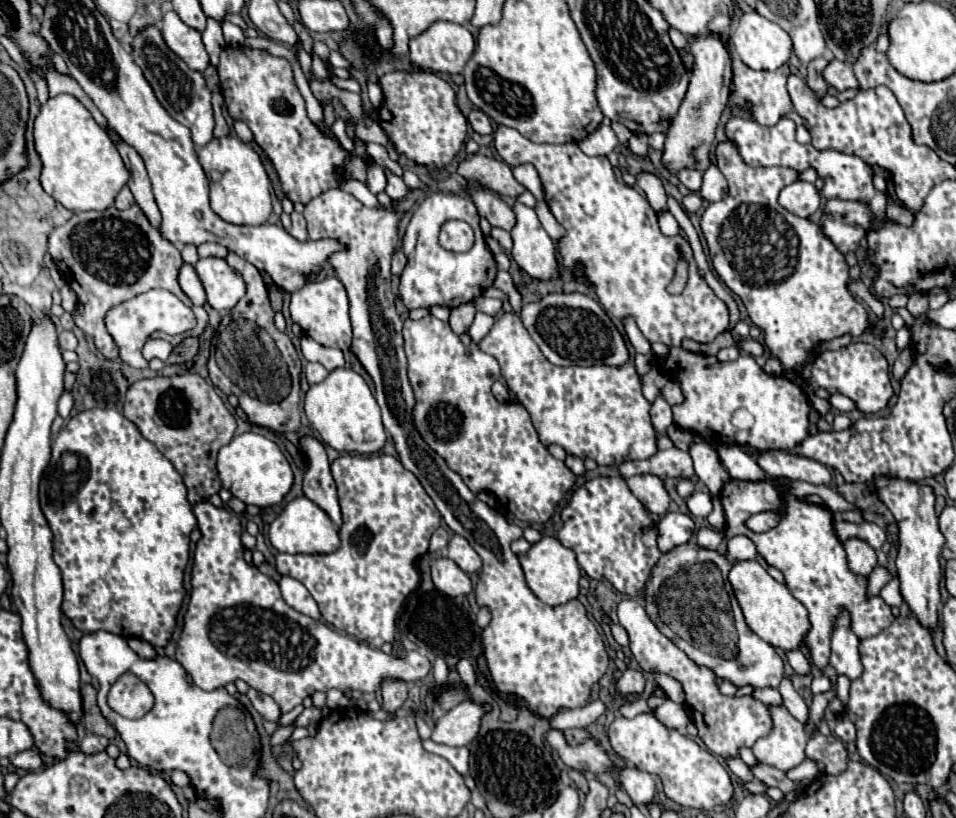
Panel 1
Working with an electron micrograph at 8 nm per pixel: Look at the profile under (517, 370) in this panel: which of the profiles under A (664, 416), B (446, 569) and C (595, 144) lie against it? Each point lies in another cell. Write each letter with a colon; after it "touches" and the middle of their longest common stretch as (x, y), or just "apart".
A: touches (651, 421)
B: apart
C: apart

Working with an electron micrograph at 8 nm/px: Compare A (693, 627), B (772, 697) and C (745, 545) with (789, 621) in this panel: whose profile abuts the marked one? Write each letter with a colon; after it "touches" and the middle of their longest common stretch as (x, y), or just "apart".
A: touches (754, 631)
B: apart
C: touches (744, 559)

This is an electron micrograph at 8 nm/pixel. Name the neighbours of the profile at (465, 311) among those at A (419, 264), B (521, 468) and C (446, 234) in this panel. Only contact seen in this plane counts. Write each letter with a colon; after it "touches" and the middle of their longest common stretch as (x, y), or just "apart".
A: touches (462, 303)
B: touches (451, 330)
C: apart

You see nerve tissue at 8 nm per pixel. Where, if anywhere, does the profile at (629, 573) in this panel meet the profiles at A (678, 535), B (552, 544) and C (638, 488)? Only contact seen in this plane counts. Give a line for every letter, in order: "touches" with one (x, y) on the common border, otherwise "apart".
A: touches (657, 536)
B: touches (572, 550)
C: touches (640, 501)

